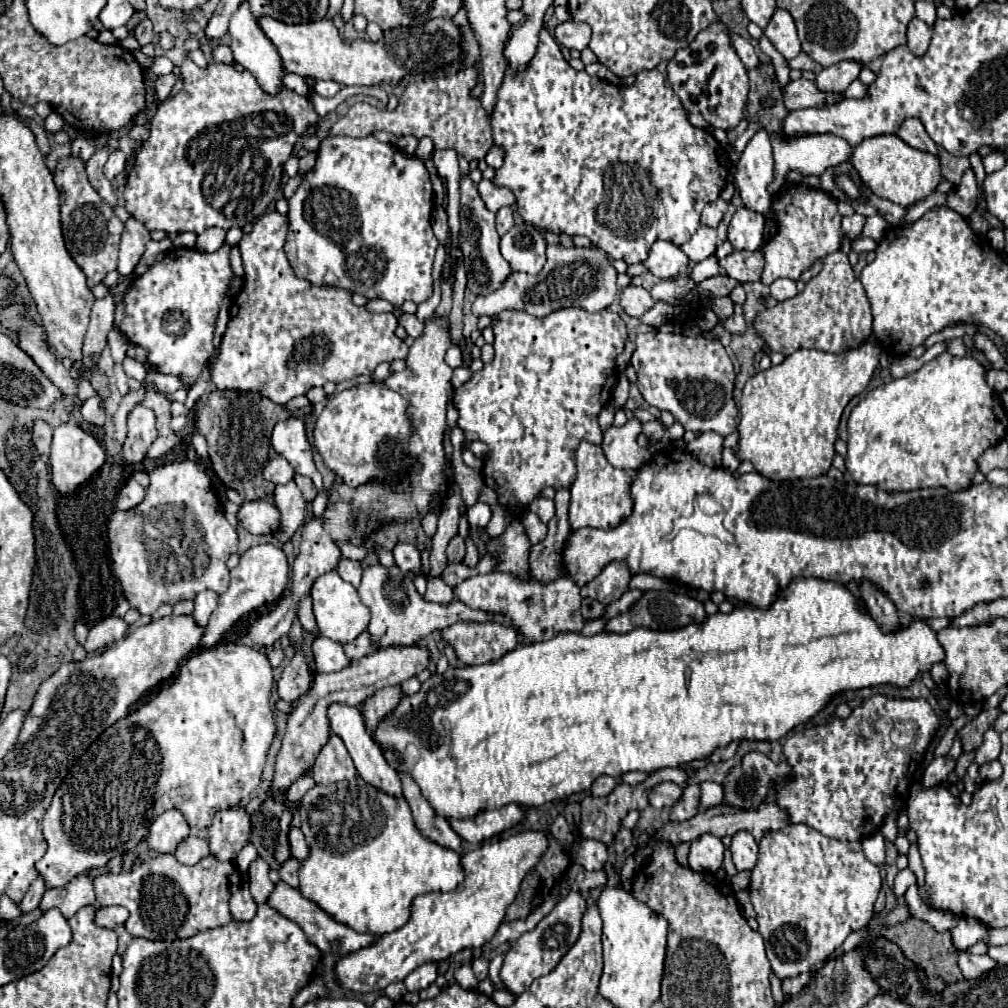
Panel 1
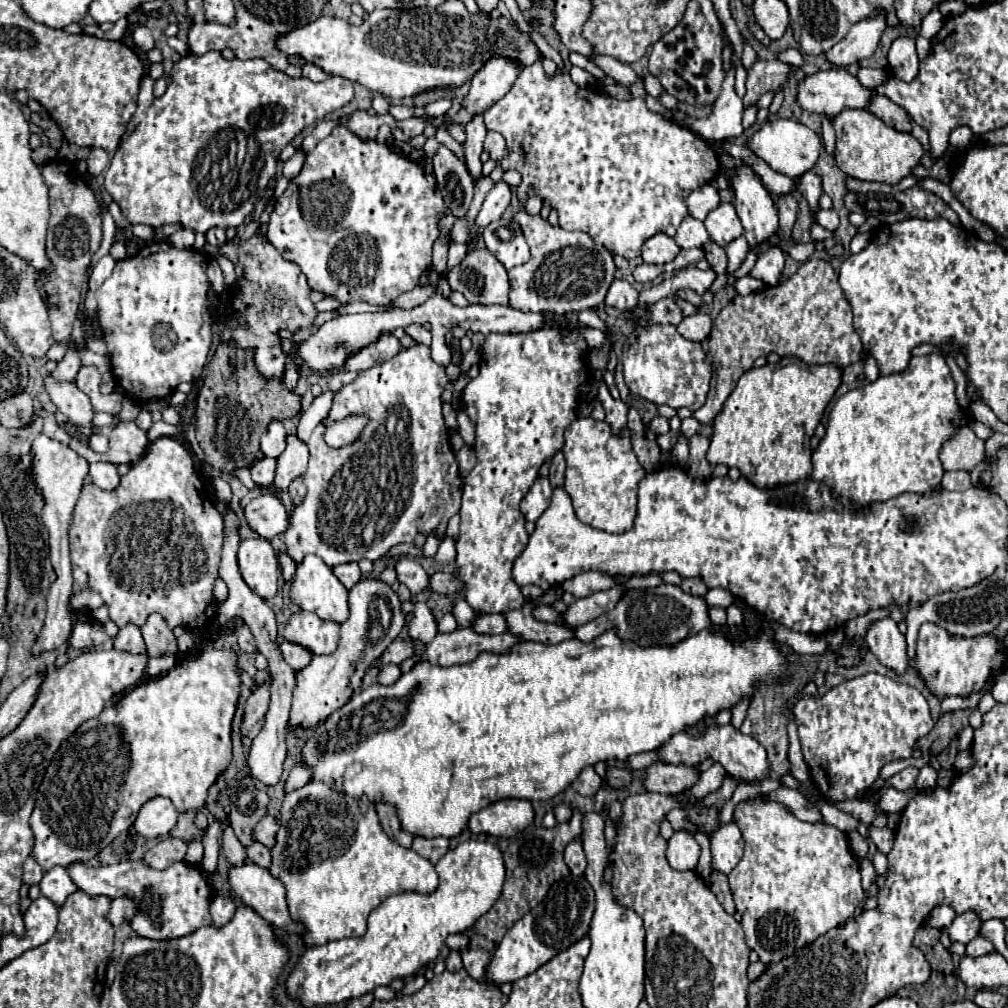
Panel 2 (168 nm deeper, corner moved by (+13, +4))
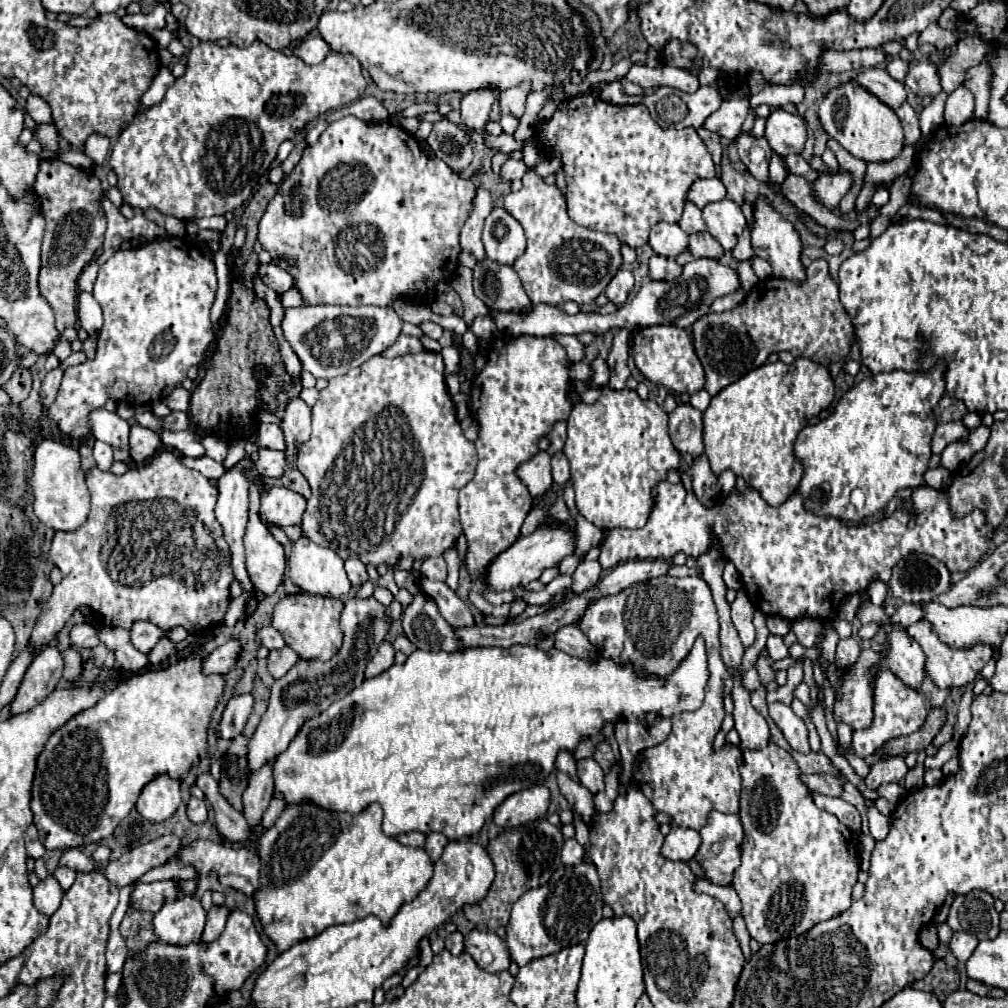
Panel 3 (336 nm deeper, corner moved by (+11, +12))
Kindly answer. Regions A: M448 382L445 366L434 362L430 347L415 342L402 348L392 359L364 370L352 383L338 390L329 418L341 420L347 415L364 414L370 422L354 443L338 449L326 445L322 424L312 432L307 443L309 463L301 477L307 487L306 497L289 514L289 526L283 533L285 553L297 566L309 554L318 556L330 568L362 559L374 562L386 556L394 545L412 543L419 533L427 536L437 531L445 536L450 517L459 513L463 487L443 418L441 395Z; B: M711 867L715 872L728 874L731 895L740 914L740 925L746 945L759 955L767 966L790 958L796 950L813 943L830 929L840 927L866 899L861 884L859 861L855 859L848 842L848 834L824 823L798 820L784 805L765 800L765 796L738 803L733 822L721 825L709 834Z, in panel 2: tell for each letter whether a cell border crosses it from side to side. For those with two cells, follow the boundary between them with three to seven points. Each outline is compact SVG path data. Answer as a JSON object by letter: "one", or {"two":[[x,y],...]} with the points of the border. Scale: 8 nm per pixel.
{"A":"one","B":{"two":[[733,822],[741,833],[744,845],[741,857],[728,874]]}}

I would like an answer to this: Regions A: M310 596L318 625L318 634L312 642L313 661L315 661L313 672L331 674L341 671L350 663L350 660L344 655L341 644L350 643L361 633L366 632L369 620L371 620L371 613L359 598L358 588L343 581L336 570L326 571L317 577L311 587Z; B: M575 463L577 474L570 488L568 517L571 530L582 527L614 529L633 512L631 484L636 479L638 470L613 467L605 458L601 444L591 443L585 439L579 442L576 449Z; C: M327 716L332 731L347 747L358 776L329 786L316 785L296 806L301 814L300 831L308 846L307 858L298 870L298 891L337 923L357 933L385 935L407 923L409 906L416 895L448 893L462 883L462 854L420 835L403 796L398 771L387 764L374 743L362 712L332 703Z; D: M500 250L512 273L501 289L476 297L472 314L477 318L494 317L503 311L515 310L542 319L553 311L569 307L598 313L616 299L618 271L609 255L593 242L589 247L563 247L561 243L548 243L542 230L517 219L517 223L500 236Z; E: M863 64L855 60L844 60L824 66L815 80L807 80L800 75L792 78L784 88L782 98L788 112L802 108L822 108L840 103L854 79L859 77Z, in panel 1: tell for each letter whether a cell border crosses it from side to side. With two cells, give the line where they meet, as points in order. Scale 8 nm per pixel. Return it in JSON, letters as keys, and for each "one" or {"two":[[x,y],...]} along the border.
{"A":{"two":[[318,634],[323,634],[340,645]]},"B":"one","C":{"two":[[358,776],[378,790],[382,790],[396,798],[403,798]]},"D":{"two":[[546,242],[545,262],[535,274],[522,271],[512,272]]},"E":{"two":[[815,80],[814,82],[823,90],[843,92]]}}

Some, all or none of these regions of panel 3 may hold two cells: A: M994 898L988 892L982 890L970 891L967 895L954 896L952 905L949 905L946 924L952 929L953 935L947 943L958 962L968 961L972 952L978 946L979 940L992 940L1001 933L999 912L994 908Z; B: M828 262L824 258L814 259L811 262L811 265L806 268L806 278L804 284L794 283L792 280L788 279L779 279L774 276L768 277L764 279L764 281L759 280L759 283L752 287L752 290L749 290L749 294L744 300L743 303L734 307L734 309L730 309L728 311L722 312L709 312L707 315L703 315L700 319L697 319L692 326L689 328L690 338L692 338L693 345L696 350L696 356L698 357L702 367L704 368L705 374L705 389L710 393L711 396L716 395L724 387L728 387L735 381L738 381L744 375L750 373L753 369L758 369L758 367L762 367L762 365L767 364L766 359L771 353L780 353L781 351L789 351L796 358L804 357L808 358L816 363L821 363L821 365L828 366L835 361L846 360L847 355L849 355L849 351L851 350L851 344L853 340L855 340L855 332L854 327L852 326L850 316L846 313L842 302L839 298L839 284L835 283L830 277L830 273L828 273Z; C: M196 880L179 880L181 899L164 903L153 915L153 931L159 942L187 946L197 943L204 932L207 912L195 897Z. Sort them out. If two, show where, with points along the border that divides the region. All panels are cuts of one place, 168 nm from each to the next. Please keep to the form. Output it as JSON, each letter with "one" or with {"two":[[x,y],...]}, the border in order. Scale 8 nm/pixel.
{"A":{"two":[[953,932],[964,930],[979,939]]},"B":"one","C":"one"}

